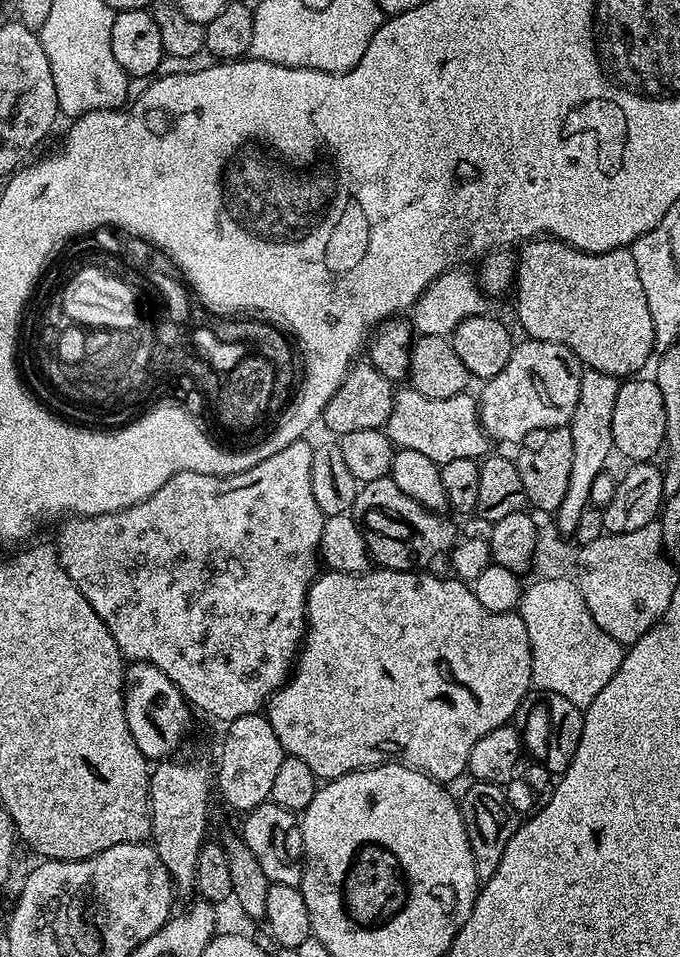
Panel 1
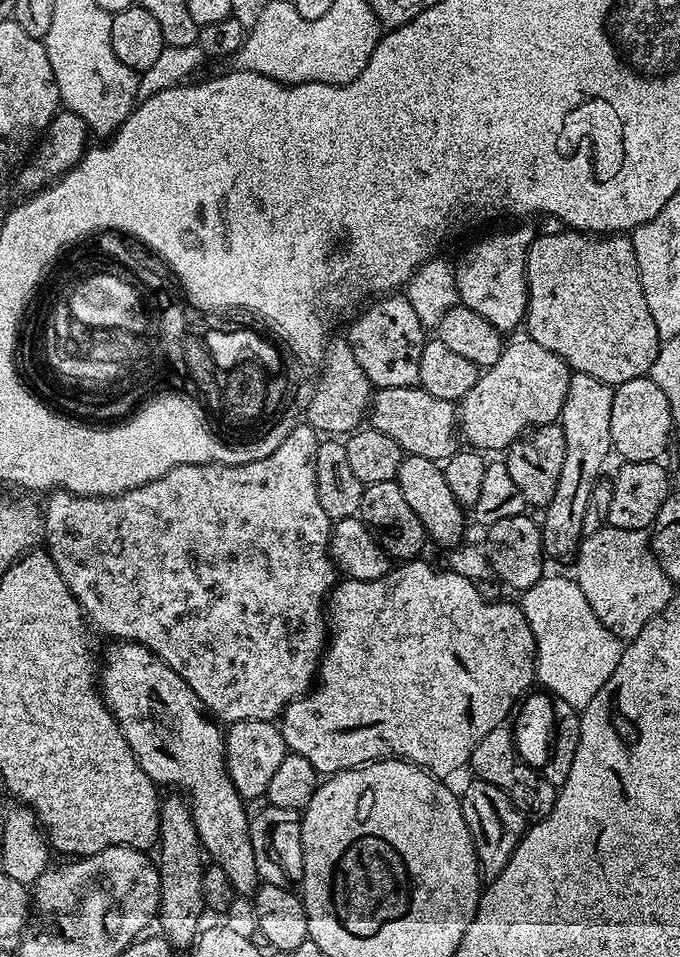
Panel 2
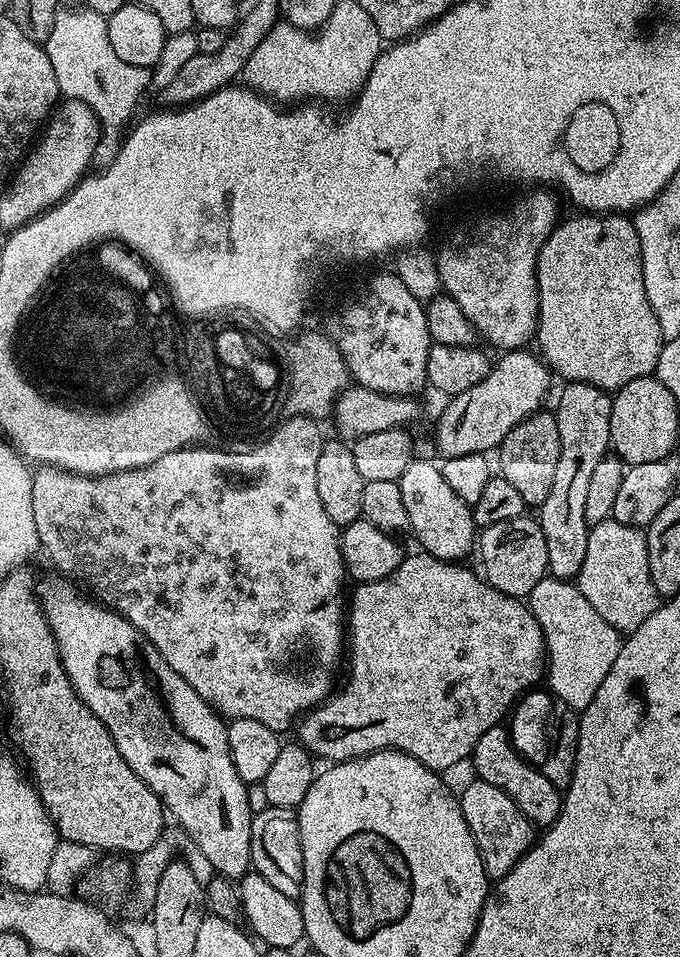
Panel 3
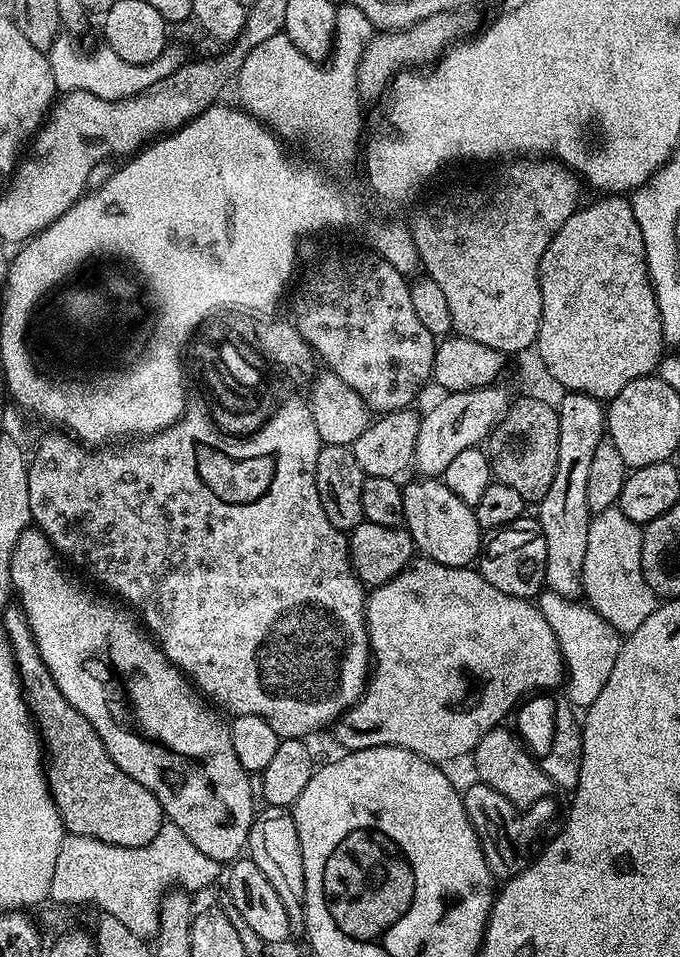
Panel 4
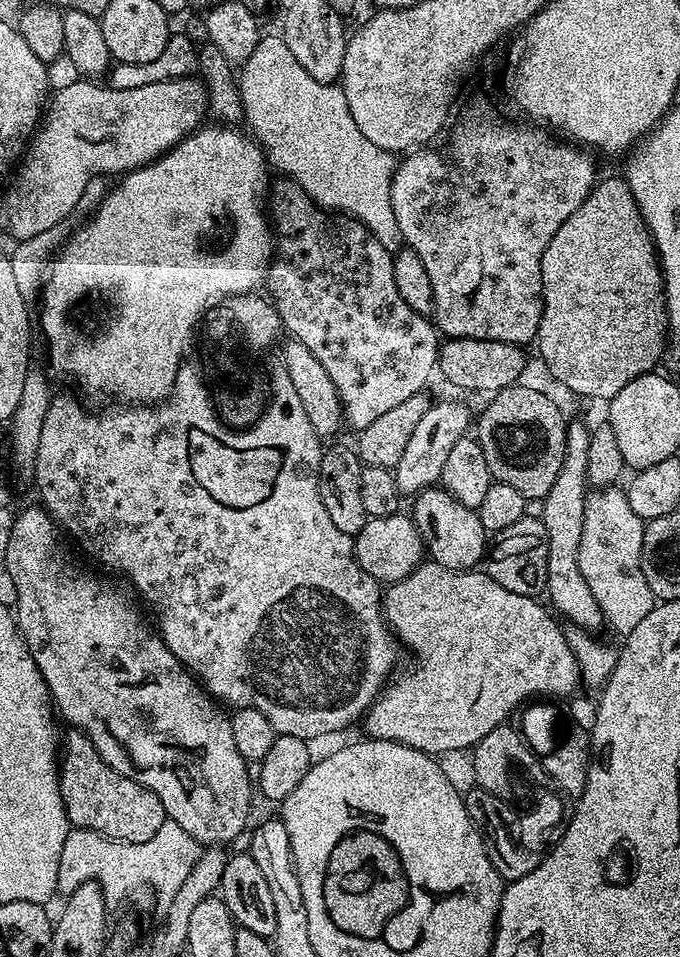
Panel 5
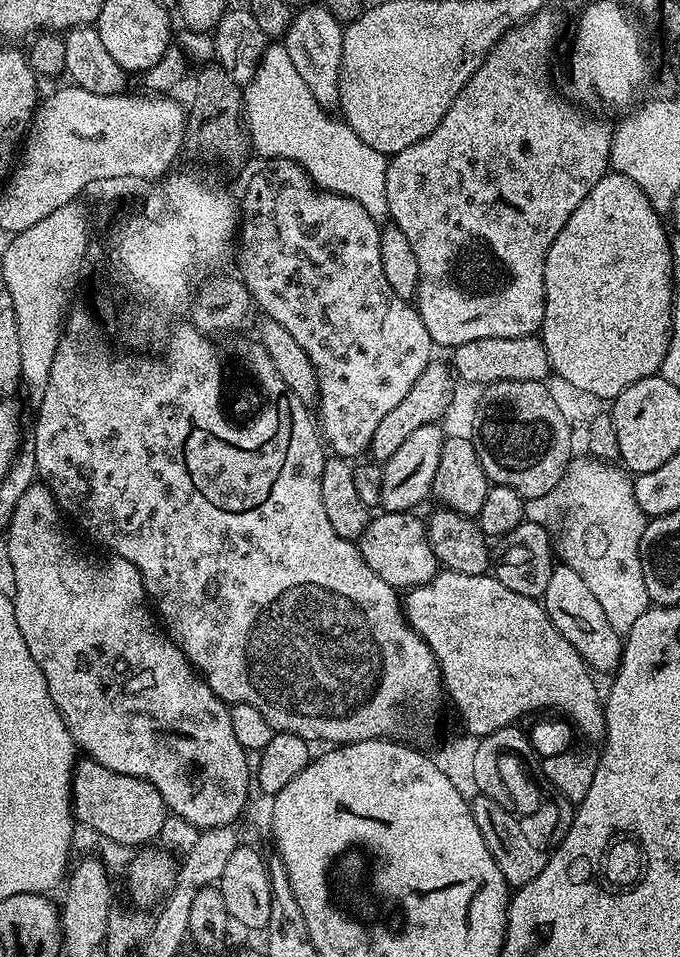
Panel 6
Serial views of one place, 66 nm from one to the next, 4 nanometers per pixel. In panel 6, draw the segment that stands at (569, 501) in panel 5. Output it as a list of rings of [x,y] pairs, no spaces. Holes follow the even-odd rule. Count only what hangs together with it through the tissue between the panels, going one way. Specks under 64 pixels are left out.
[[[563,562],[557,563],[550,574],[550,582],[546,582],[542,603],[558,634],[562,634],[562,638],[566,638],[566,642],[570,642],[574,650],[578,650],[593,673],[615,673],[616,667],[620,665],[620,655],[624,652],[621,633],[610,626],[610,618],[606,618],[602,602],[594,598],[590,586],[586,586],[586,581],[575,570],[570,570],[570,566]]]

